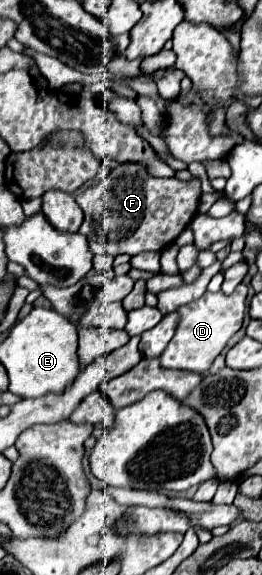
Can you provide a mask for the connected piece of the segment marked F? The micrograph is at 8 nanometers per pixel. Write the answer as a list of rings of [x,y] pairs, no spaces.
[[[138,163],[116,165],[110,175],[98,185],[86,189],[76,197],[84,211],[84,223],[80,233],[88,239],[94,255],[138,255],[144,251],[162,251],[166,245],[190,225],[198,209],[200,181],[192,179],[184,183],[180,179],[156,179]]]

